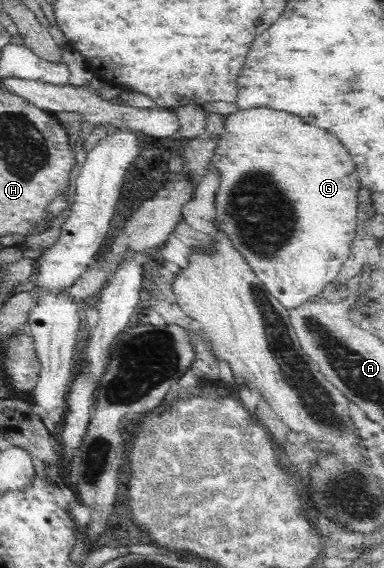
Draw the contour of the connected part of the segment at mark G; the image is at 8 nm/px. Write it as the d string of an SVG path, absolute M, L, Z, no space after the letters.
M266 107L249 108L248 110L238 109L237 112L226 117L225 127L219 134L210 163L217 168L220 177L220 184L216 191L214 203L219 231L230 241L234 250L240 254L244 262L252 268L252 272L258 276L260 283L268 288L268 292L276 300L280 300L280 304L284 308L292 308L292 306L296 306L300 302L311 300L310 296L320 294L322 288L326 287L328 282L334 280L334 276L340 272L344 262L348 259L351 240L357 227L357 196L358 192L363 188L360 184L356 163L354 163L354 159L348 152L348 149L332 133L328 134L322 128L308 126L308 124L304 124L296 116Z

